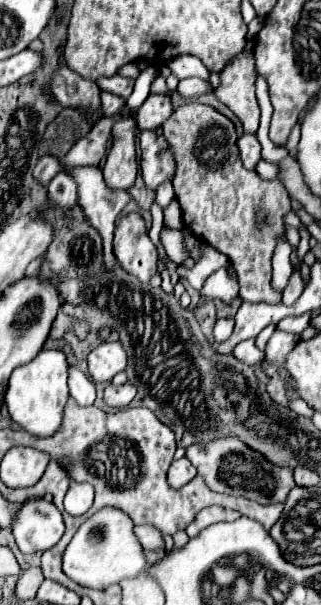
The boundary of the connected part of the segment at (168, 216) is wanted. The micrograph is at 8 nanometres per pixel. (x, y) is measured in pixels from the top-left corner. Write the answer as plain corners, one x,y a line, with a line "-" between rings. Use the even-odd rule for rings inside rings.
173,198
169,206
163,208
163,216
165,216
165,224
171,226
171,228
177,228
177,230
183,230
185,224
183,224
183,216
181,216
181,208
179,208
179,202

